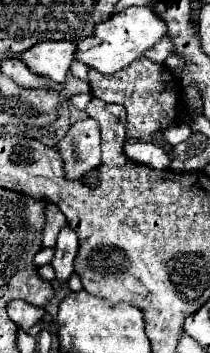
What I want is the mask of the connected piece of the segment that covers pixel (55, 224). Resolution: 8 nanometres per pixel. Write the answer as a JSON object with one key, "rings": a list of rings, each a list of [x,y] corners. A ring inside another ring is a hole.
{"rings":[[[48,204],[46,206],[46,226],[44,226],[44,236],[42,236],[42,246],[44,248],[54,248],[56,246],[56,236],[66,224],[68,224],[68,220],[60,212],[60,208],[56,204]]]}

